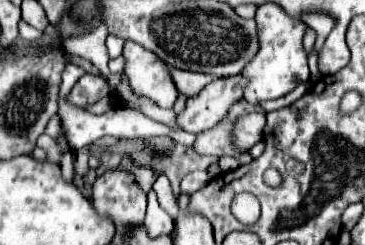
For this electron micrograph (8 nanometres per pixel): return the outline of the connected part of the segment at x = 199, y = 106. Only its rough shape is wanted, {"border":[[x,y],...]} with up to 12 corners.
{"border":[[242,75],[214,79],[188,97],[176,125],[214,127],[242,97]]}

